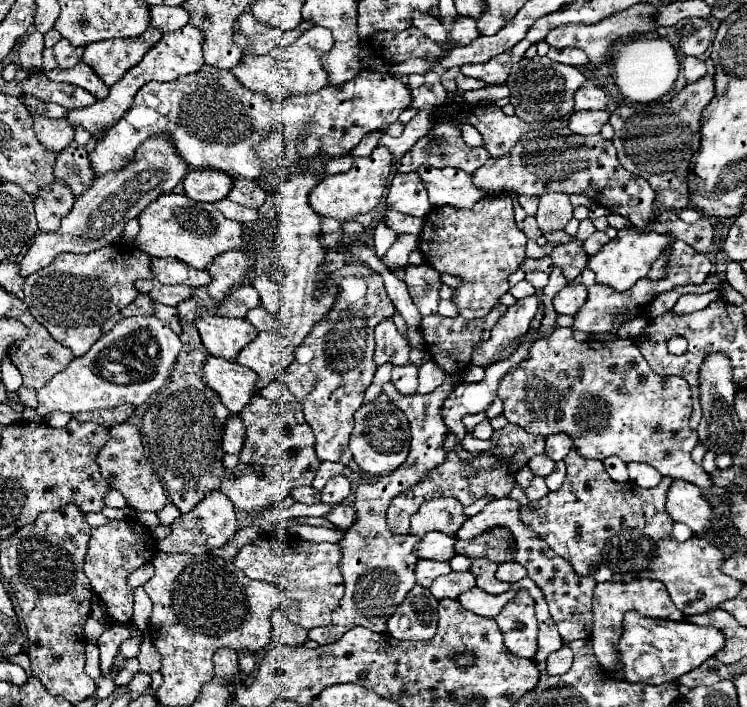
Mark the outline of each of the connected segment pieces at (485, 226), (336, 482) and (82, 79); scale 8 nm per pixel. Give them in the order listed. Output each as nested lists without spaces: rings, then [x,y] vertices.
[[[484,197],[474,209],[456,209],[448,205],[432,209],[424,217],[420,251],[426,263],[436,271],[468,279],[456,289],[454,301],[462,317],[476,319],[488,315],[508,291],[508,275],[524,261],[526,241],[526,235],[516,227],[512,199]]]
[[[336,475],[320,491],[320,501],[328,503],[328,505],[338,505],[338,503],[342,503],[350,495],[350,491],[352,491],[350,479],[346,475]]]
[[[80,61],[76,67],[72,69],[50,69],[44,71],[52,81],[62,81],[62,83],[70,83],[76,87],[82,87],[86,91],[90,91],[96,99],[104,99],[108,95],[108,87],[104,81],[100,81],[100,77],[96,75],[96,71],[92,71],[92,67],[88,67],[84,61]]]

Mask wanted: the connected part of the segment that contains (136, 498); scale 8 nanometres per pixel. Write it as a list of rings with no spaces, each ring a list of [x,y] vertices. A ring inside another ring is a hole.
[[[120,423],[110,429],[108,443],[100,449],[98,465],[104,479],[110,487],[119,490],[127,500],[127,505],[138,511],[160,511],[166,505],[164,489],[154,475],[148,459],[144,457],[144,447],[140,439],[140,431],[130,423]]]

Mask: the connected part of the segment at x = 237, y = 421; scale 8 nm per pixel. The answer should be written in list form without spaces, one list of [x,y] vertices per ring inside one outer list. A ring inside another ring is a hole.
[[[232,415],[226,421],[226,429],[224,429],[224,437],[222,437],[222,449],[226,453],[238,455],[242,451],[242,445],[244,445],[244,433],[246,433],[244,421],[238,415]]]

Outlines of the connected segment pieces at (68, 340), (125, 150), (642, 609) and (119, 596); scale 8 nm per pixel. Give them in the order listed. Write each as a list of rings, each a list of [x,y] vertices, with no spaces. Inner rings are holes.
[[[116,243],[88,255],[62,253],[54,263],[26,277],[24,303],[58,343],[72,349],[74,357],[80,357],[100,339],[102,323],[136,299],[136,279],[154,279],[150,261],[130,243]]]
[[[202,67],[200,71],[196,71],[192,75],[184,75],[170,83],[160,83],[160,81],[146,83],[136,93],[134,103],[128,109],[128,113],[124,115],[124,119],[120,119],[120,123],[110,127],[104,133],[104,137],[98,139],[96,149],[88,155],[88,159],[90,159],[92,171],[96,177],[114,173],[114,171],[122,171],[124,167],[128,167],[128,163],[132,163],[132,157],[136,155],[140,143],[144,143],[150,137],[168,137],[168,141],[174,143],[176,153],[194,169],[220,169],[230,175],[240,175],[244,179],[260,179],[262,171],[264,171],[264,163],[260,163],[260,155],[256,155],[256,143],[260,143],[258,139],[264,139],[264,135],[268,135],[268,131],[280,129],[284,133],[286,153],[280,159],[280,167],[286,171],[292,171],[292,167],[296,167],[296,163],[300,163],[300,155],[296,155],[296,147],[298,147],[300,139],[304,139],[304,135],[316,135],[324,147],[324,151],[320,151],[320,155],[316,157],[316,167],[318,167],[318,165],[326,163],[324,159],[342,157],[342,155],[352,153],[352,149],[364,139],[364,135],[368,135],[374,129],[384,129],[390,123],[394,123],[398,119],[398,115],[408,107],[408,103],[410,103],[410,89],[396,77],[392,77],[388,73],[380,73],[380,71],[364,69],[364,71],[360,71],[360,75],[356,75],[356,79],[350,79],[350,81],[342,83],[340,87],[328,85],[328,87],[322,87],[318,93],[290,95],[284,101],[274,101],[274,99],[268,99],[266,95],[240,87],[240,83],[238,83],[236,75],[232,75],[232,71],[224,71],[224,69],[216,69],[216,67]]]
[[[632,581],[632,583],[598,583],[594,589],[594,599],[592,599],[592,619],[594,619],[594,629],[590,635],[590,641],[594,645],[594,655],[602,669],[608,675],[616,675],[620,671],[620,653],[618,653],[618,641],[622,637],[622,619],[626,613],[636,611],[644,617],[660,617],[660,619],[674,619],[680,621],[684,615],[676,609],[672,603],[664,583],[660,581]]]
[[[114,519],[104,527],[92,529],[92,537],[88,543],[84,573],[90,579],[92,589],[98,593],[102,603],[108,609],[110,623],[126,625],[132,621],[132,605],[134,595],[128,585],[128,575],[134,573],[138,567],[148,563],[154,555],[154,535],[148,527],[144,527],[136,519]]]

